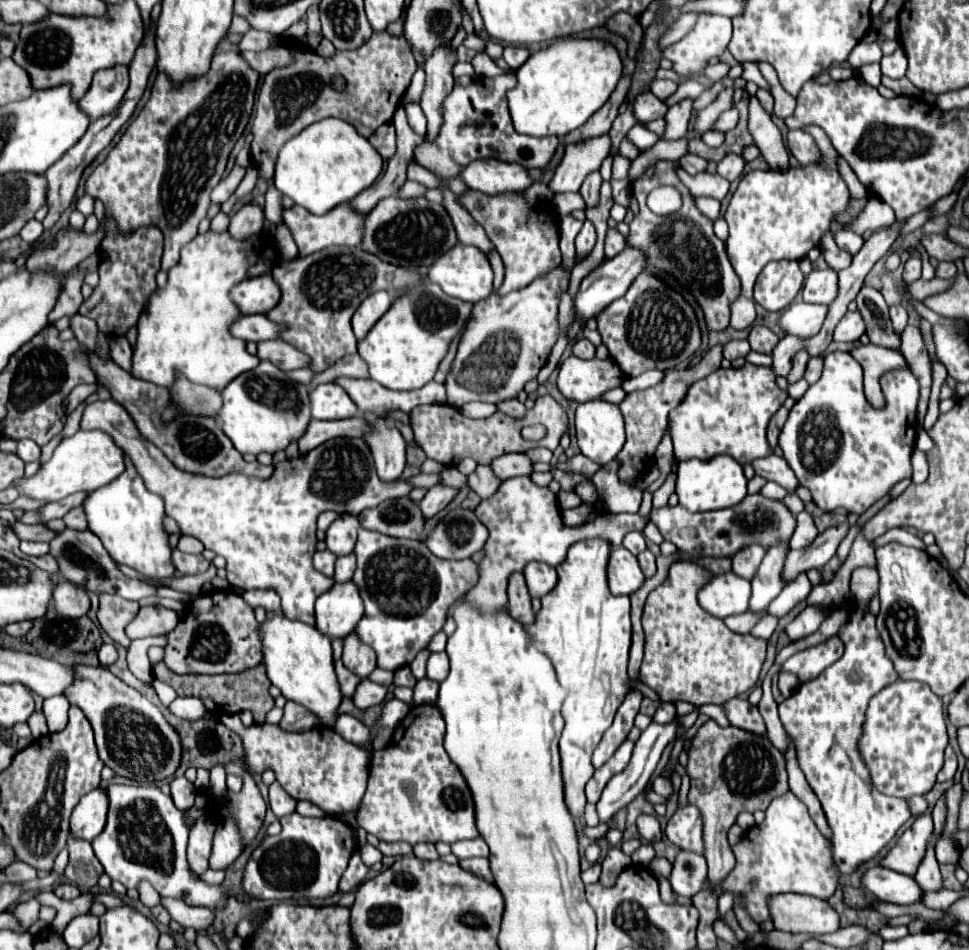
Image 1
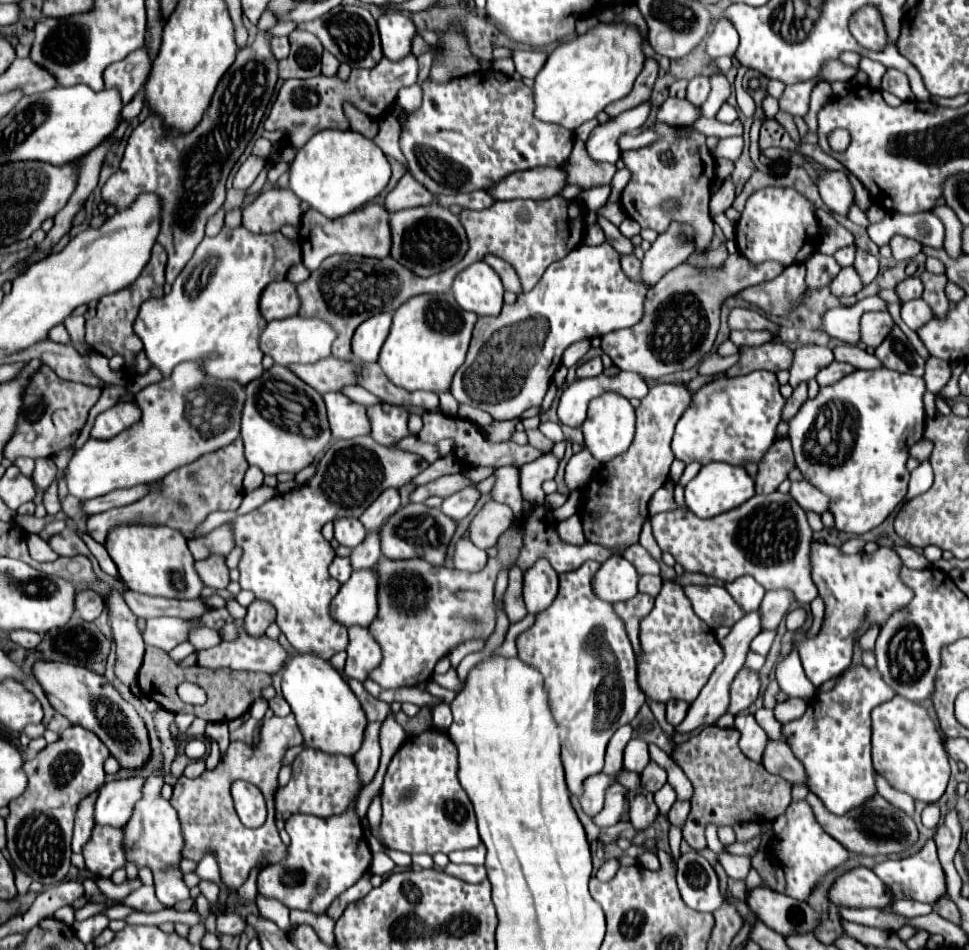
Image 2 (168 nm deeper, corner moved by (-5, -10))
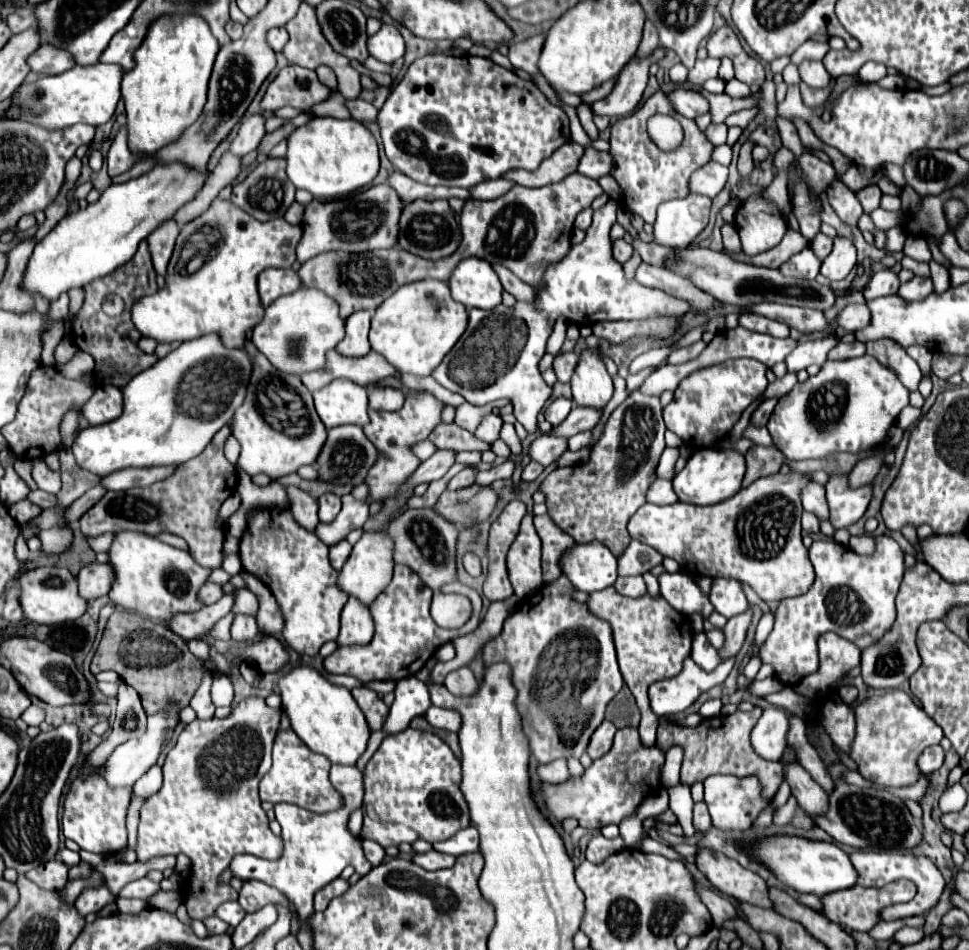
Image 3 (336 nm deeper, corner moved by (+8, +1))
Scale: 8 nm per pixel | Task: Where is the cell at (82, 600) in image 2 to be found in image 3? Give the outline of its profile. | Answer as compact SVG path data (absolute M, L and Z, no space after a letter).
M91 563L79 571L77 583L79 583L79 595L85 601L93 601L101 595L107 595L111 585L111 567L107 567L107 563L105 565Z

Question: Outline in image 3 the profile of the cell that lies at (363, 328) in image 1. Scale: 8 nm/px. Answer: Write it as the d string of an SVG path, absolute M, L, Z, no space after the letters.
M355 311L353 315L349 315L345 319L345 337L343 337L343 341L339 341L339 345L335 349L347 357L367 355L371 351L371 345L367 341L369 321L371 321L369 311Z

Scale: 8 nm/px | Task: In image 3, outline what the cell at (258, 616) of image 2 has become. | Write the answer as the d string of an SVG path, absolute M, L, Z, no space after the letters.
M243 613L235 615L233 625L231 625L231 639L233 641L237 641L237 643L251 641L251 639L255 639L257 633L259 633L259 629L257 629L253 615L243 615Z

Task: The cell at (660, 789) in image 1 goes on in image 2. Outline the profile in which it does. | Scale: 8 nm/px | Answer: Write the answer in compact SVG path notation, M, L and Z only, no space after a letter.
M650 760L650 764L642 772L642 784L648 786L650 792L656 792L660 786L666 784L666 770L660 768L654 760Z

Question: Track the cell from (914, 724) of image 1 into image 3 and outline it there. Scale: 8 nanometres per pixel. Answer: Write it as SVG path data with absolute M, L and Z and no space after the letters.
M929 747L925 749L919 759L917 759L917 767L919 767L919 773L921 775L929 775L933 771L937 771L941 765L943 765L943 749L941 747Z

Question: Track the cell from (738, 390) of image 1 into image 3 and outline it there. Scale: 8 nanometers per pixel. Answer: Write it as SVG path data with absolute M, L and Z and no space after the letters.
M735 359L709 369L699 369L679 383L673 401L663 407L663 419L669 431L673 431L685 445L699 449L723 439L733 425L741 419L745 407L749 407L765 389L767 367L755 359Z

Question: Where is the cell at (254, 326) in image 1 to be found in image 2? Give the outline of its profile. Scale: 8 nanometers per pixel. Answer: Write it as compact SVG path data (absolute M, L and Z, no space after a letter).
M296 314L296 316L284 318L284 320L268 322L266 330L260 336L260 348L280 366L312 364L312 362L324 360L332 354L334 340L336 340L336 330L332 330L332 326L328 326L328 322L324 322L322 318L300 318L300 314Z

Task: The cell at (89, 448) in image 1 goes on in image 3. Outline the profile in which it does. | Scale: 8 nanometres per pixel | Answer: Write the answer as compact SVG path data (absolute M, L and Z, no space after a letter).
M203 335L181 343L121 389L121 417L87 427L77 435L71 447L77 465L103 477L125 467L179 465L197 457L213 435L231 423L235 409L243 403L249 375L251 359L247 351L225 349L217 335Z

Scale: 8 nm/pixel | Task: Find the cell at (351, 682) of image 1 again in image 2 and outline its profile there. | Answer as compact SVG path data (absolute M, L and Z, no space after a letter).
M348 680L348 684L350 684L352 692L356 694L356 698L360 700L360 704L362 704L362 708L366 712L368 722L384 722L386 716L390 714L390 706L386 702L376 700L374 696L370 696L358 680Z

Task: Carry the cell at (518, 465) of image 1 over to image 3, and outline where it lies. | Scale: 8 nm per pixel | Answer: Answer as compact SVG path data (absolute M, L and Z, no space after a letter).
M541 435L541 437L537 437L537 439L529 445L527 455L529 455L531 461L547 467L547 465L551 465L553 461L557 461L565 451L567 451L567 439Z

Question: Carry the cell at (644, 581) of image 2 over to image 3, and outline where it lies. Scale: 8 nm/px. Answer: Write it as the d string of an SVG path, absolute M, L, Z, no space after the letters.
M641 575L635 577L619 577L613 585L621 595L625 597L641 597L647 589L645 589L645 581Z

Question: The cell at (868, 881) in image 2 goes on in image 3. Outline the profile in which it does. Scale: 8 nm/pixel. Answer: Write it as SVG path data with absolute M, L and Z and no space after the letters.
M769 837L753 849L753 855L759 861L763 861L777 875L779 881L783 881L785 885L793 887L799 893L813 893L823 897L835 891L851 889L857 885L859 879L859 873L853 867L849 855L835 843L807 841L799 837Z

